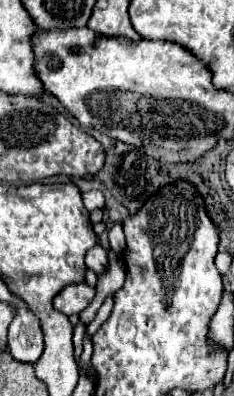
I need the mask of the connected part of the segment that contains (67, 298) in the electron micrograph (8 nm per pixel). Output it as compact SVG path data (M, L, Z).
M86 282L66 286L56 298L54 298L54 308L60 310L66 316L78 316L92 300L94 300L96 290L90 288Z

